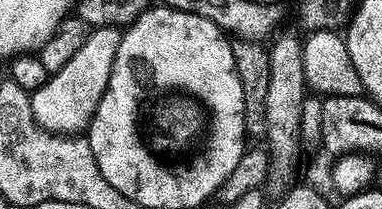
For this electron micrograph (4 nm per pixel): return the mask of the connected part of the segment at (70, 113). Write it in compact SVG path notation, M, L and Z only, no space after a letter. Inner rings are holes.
M100 25L91 28L84 45L60 67L60 71L49 74L46 82L35 93L30 94L32 115L40 128L51 133L78 135L89 126L96 107L108 87L112 63L120 47L123 30L117 25Z

